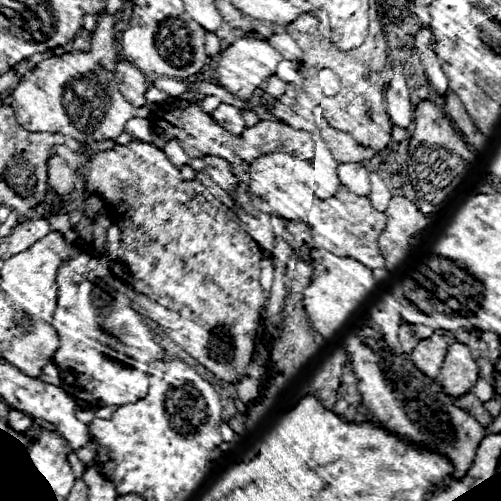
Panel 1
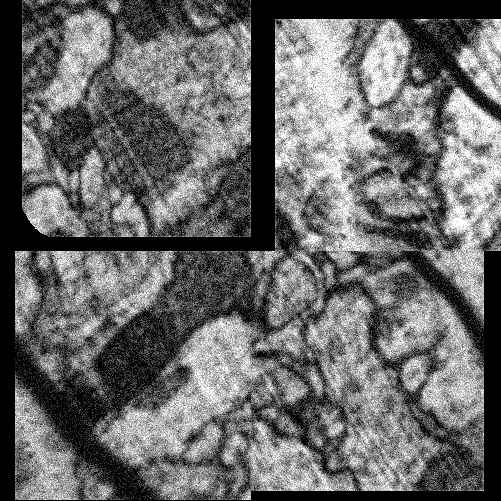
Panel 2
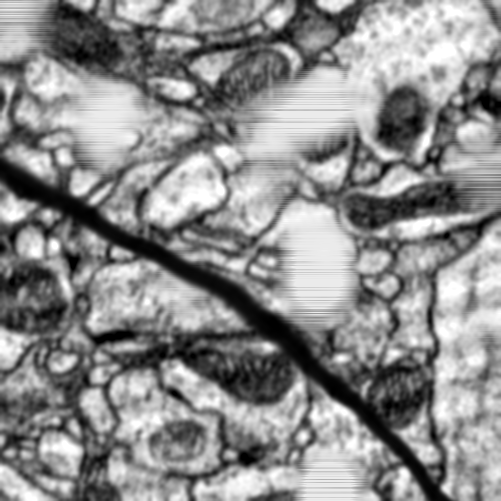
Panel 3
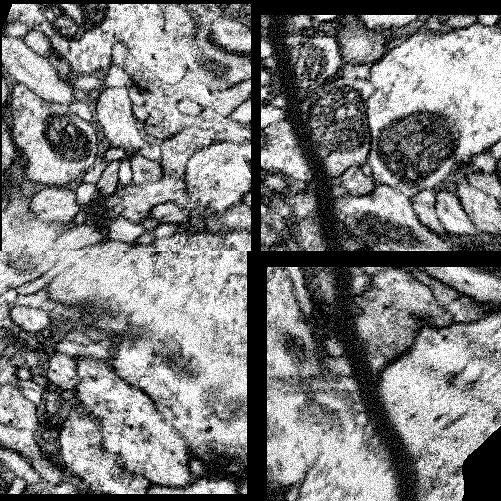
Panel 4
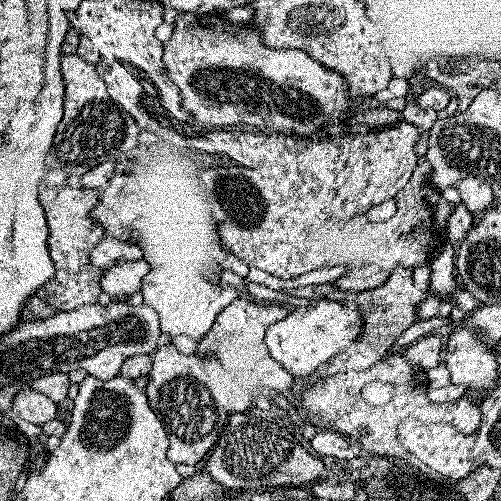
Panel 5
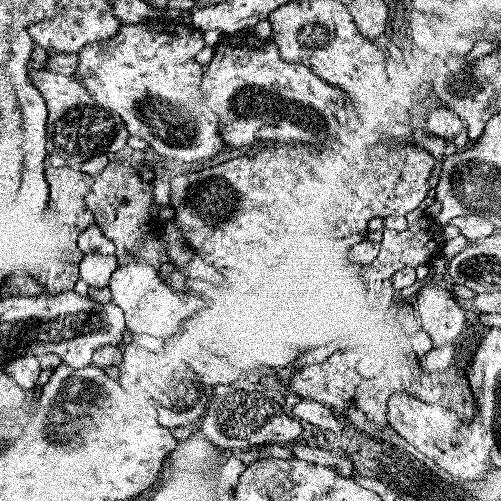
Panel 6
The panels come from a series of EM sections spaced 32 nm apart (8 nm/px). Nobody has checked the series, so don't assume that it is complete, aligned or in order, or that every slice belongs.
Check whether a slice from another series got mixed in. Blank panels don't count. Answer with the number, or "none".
2

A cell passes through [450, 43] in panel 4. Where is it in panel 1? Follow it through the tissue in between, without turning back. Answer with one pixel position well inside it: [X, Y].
[491, 263]

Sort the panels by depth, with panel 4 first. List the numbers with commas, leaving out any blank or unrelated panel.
4, 1, 6, 5, 3

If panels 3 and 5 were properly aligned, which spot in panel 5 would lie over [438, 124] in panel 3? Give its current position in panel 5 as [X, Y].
[72, 418]

